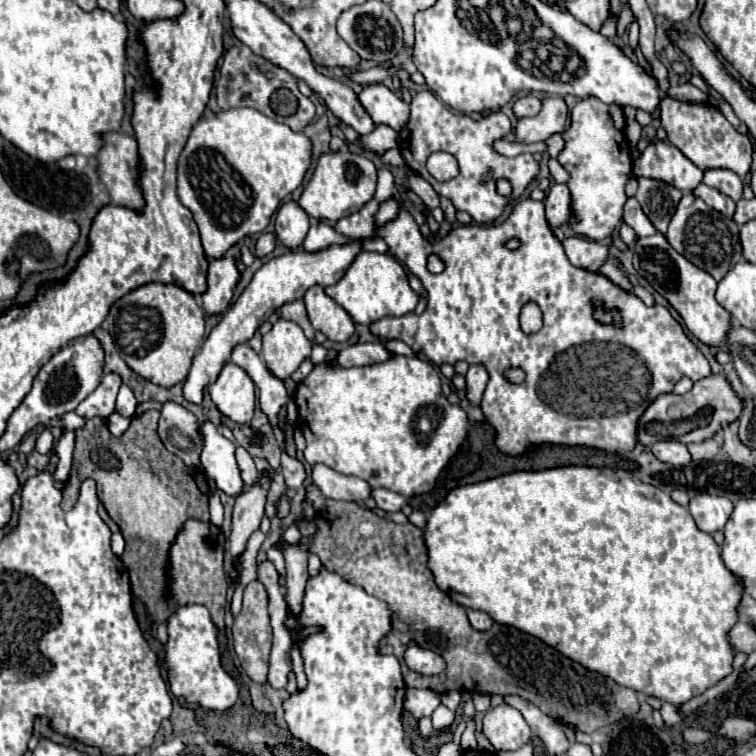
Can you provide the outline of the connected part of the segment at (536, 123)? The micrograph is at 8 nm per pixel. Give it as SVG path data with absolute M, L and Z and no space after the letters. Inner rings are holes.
M555 96L543 100L541 112L537 116L525 116L517 122L515 134L519 142L541 142L551 134L563 132L567 122L567 106L565 100Z

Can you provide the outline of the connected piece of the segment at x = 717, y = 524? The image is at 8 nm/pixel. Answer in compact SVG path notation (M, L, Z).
M701 492L689 502L689 512L695 518L695 524L699 530L713 534L725 528L725 522L733 512L733 502L725 496L713 496L707 492Z

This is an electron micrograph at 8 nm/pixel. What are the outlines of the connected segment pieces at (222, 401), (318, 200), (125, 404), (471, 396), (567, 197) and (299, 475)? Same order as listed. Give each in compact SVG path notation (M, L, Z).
M225 362L221 374L209 384L209 394L215 406L233 422L245 425L253 418L255 410L255 386L249 374L233 362Z
M343 148L339 152L329 150L319 156L313 176L307 182L297 204L307 212L307 216L311 216L315 220L337 222L343 216L357 212L367 200L373 198L375 182L377 182L377 168L369 158L365 158L361 154L353 154L347 148Z
M127 384L121 386L119 396L117 396L117 412L125 414L125 416L133 416L135 414L135 406L137 406L137 398L133 398L133 390L129 390Z
M469 366L469 372L465 374L465 380L467 380L467 400L471 406L479 406L481 404L481 398L483 398L483 392L485 392L485 386L487 386L487 372L483 366Z
M553 184L547 192L545 198L545 212L547 212L547 222L551 228L563 226L567 222L573 222L573 212L571 208L571 194L565 184Z
M283 452L281 454L281 468L283 468L283 476L285 476L287 486L301 486L303 484L305 470L299 460L295 460Z

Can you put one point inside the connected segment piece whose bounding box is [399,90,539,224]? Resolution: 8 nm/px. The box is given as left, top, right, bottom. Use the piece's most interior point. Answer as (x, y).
(433, 127)

